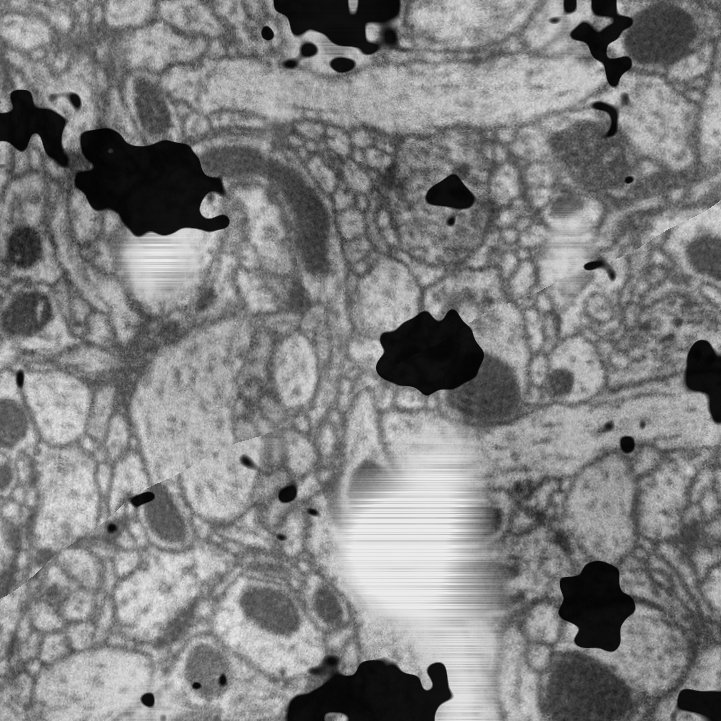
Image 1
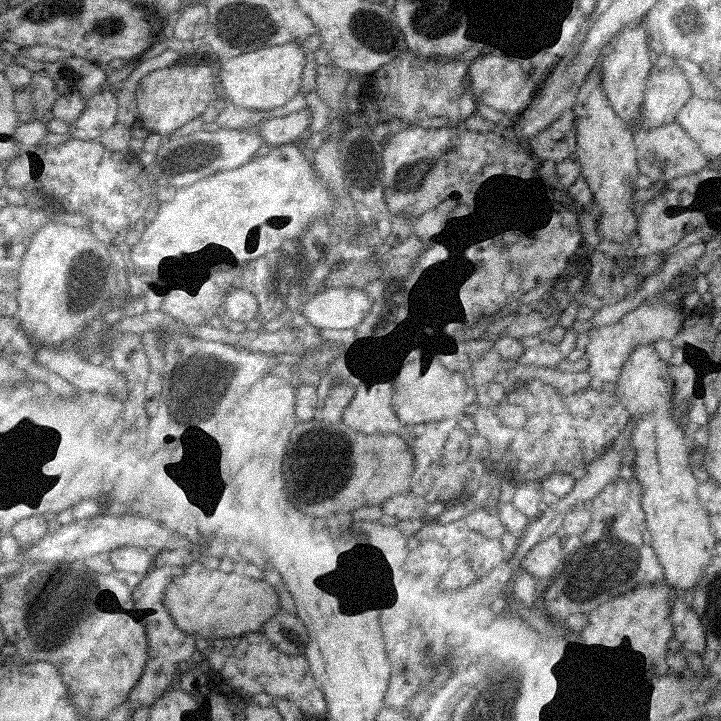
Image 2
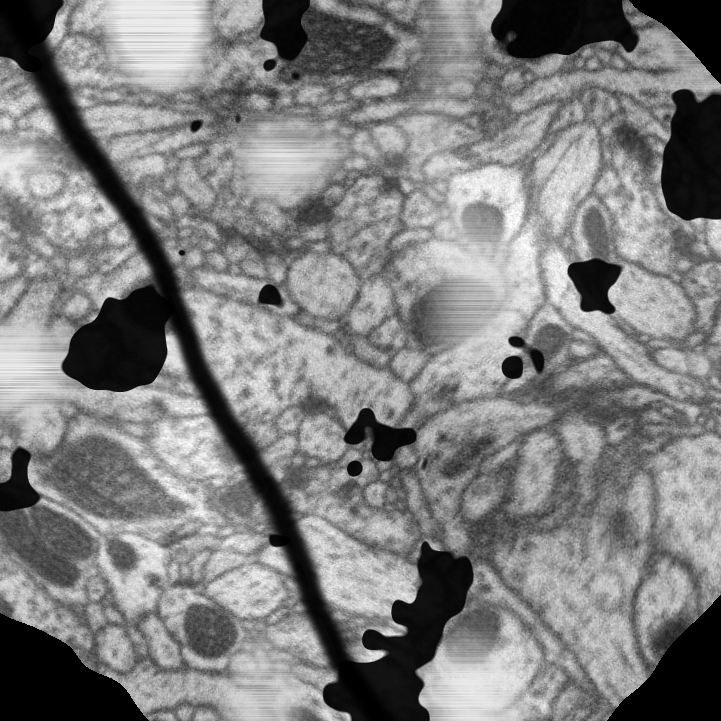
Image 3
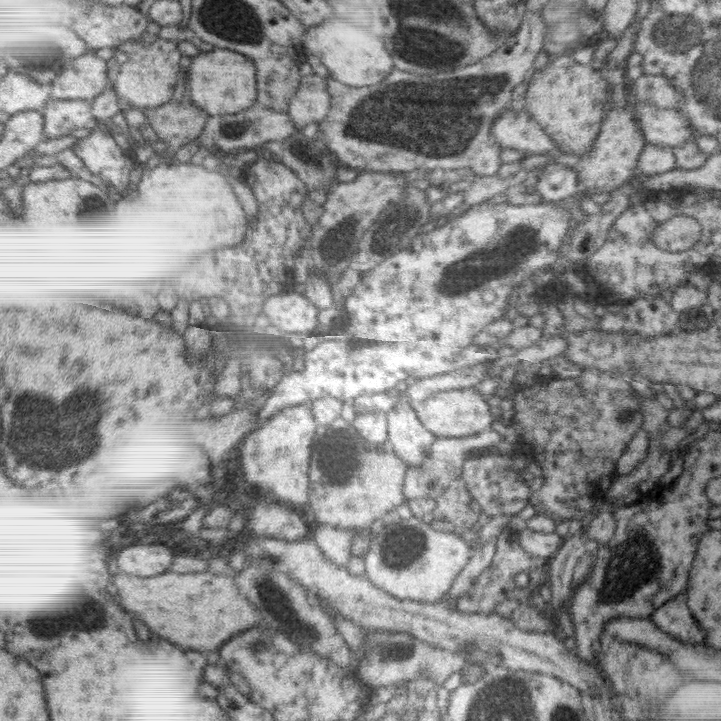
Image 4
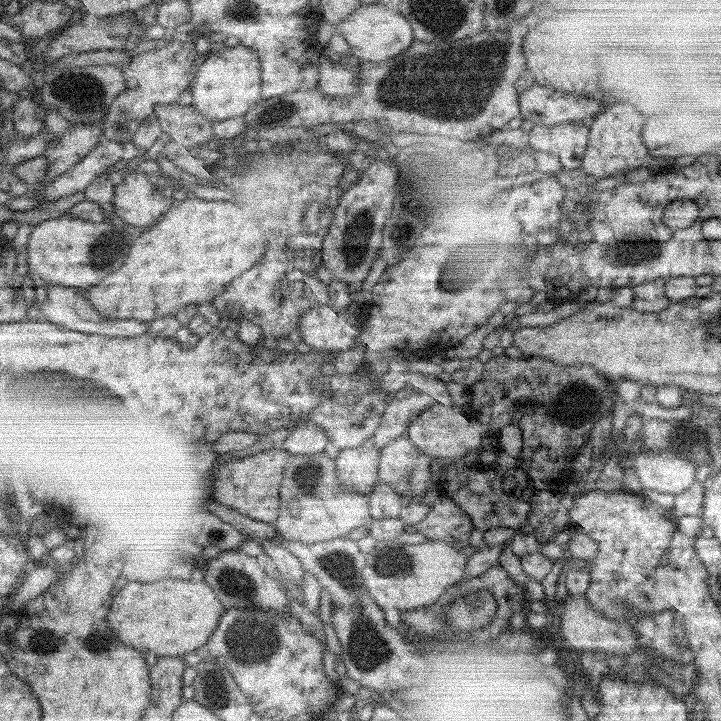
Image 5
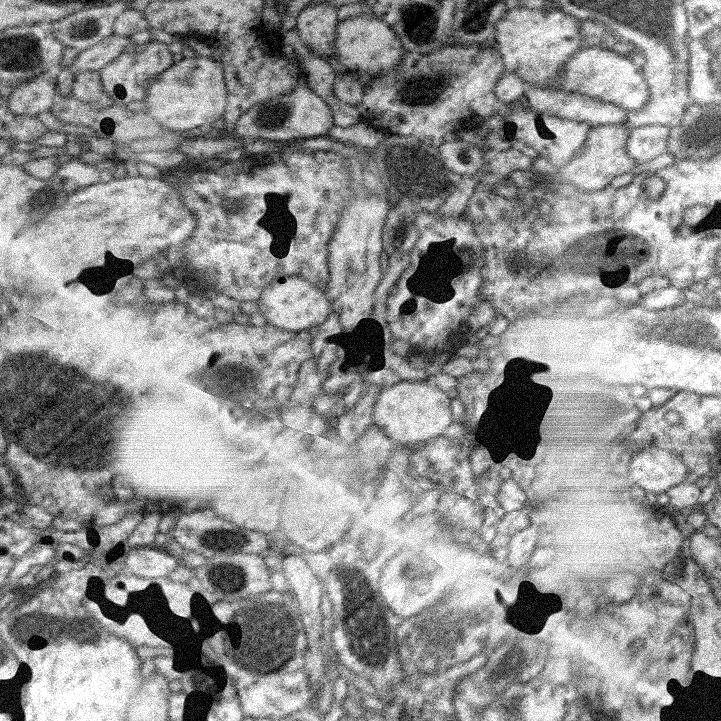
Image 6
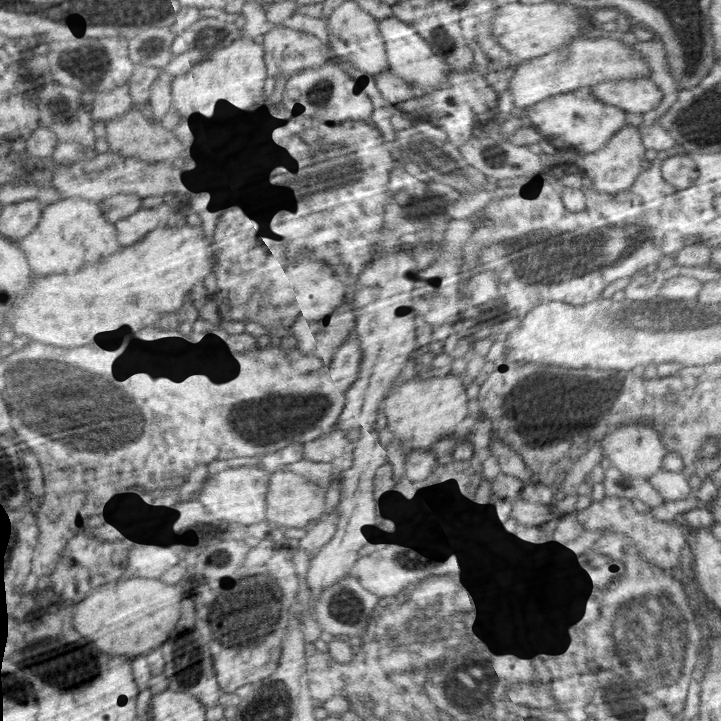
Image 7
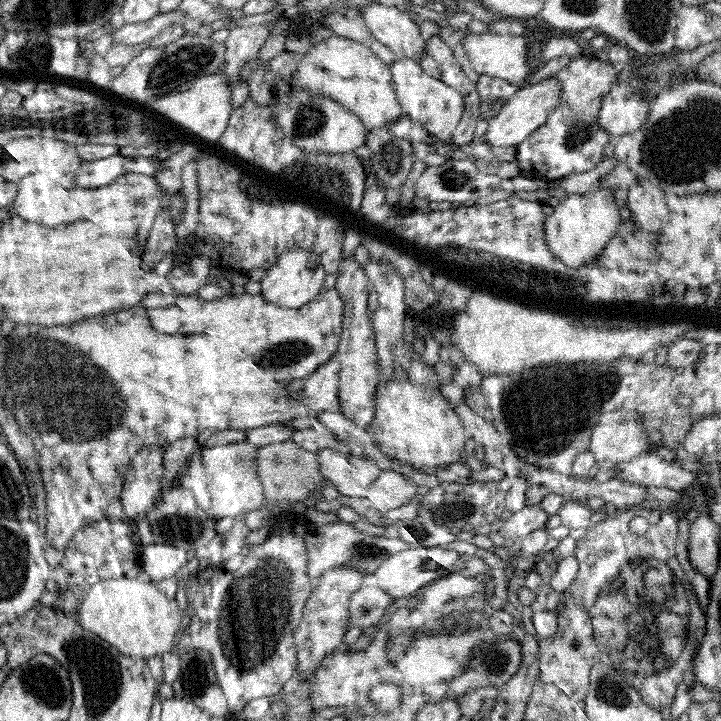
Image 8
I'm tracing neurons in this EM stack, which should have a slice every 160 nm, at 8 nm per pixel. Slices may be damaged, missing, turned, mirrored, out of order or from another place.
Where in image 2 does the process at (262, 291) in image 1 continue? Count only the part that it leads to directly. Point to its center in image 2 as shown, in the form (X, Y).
(430, 226)

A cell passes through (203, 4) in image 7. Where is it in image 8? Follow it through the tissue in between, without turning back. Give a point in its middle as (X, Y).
(137, 34)

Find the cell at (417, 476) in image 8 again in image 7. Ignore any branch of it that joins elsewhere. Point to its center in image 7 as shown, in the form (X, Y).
(331, 447)

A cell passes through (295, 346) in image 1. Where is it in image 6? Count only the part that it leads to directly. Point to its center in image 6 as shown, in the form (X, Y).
(293, 304)

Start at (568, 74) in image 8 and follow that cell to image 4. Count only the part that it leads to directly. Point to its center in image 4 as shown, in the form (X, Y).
(558, 183)

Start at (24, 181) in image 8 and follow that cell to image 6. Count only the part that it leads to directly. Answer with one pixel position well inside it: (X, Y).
(2, 200)

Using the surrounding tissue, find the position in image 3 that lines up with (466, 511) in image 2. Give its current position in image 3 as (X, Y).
(389, 173)

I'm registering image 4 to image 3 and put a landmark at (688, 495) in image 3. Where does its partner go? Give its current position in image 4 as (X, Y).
(11, 488)

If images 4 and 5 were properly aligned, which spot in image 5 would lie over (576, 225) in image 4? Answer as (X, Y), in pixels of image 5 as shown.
(587, 201)

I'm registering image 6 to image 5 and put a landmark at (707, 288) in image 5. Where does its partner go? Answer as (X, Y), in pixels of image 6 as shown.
(699, 291)

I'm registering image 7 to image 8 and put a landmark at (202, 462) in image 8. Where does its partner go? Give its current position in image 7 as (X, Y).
(208, 482)

